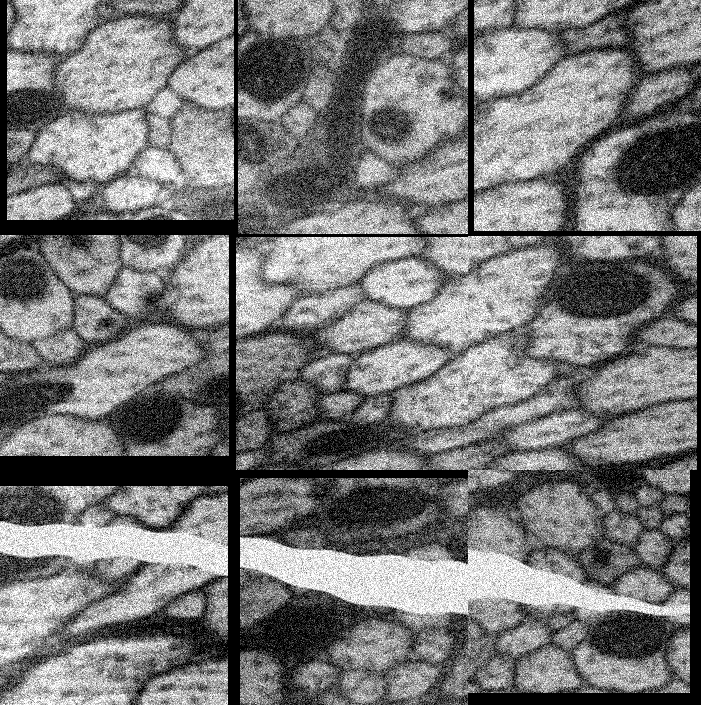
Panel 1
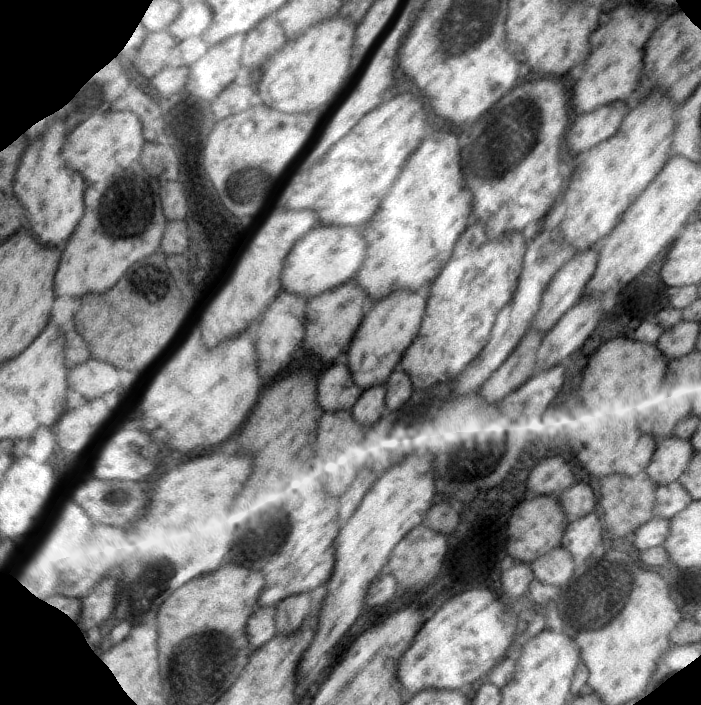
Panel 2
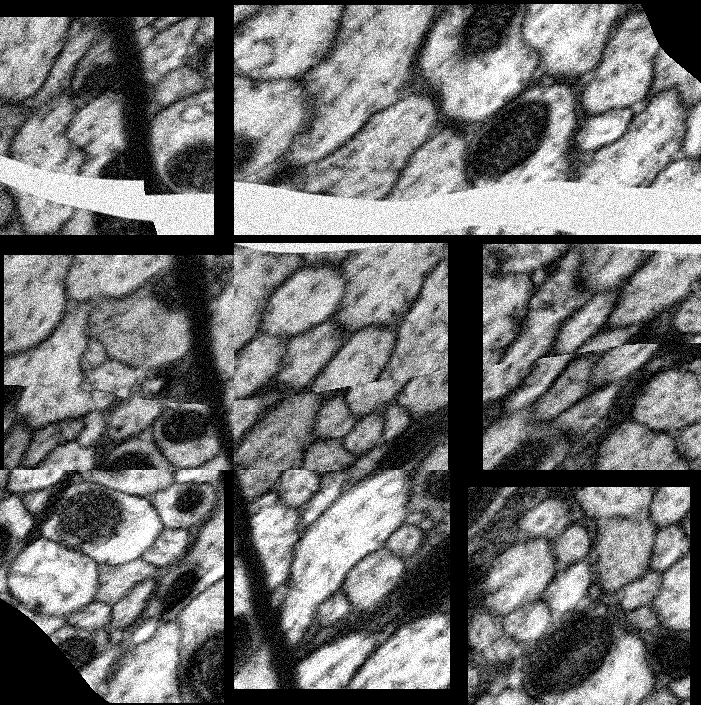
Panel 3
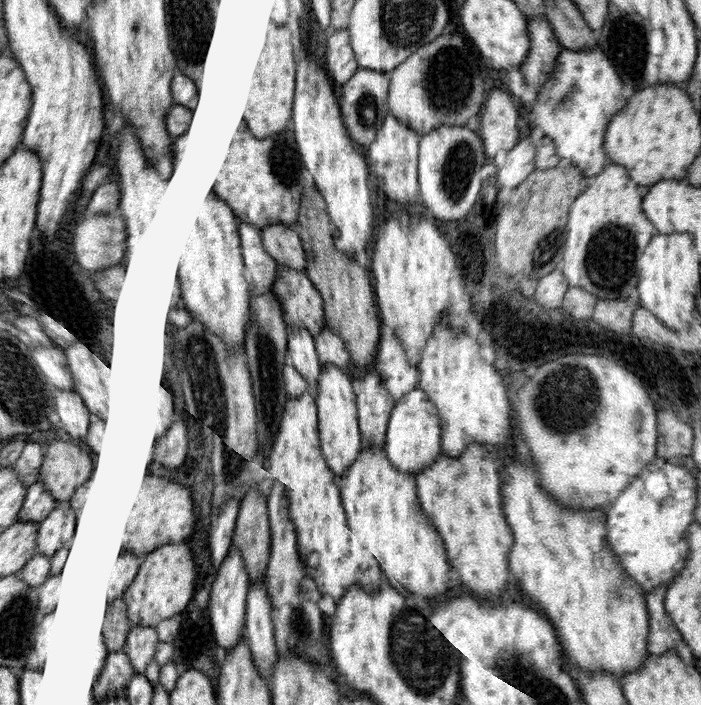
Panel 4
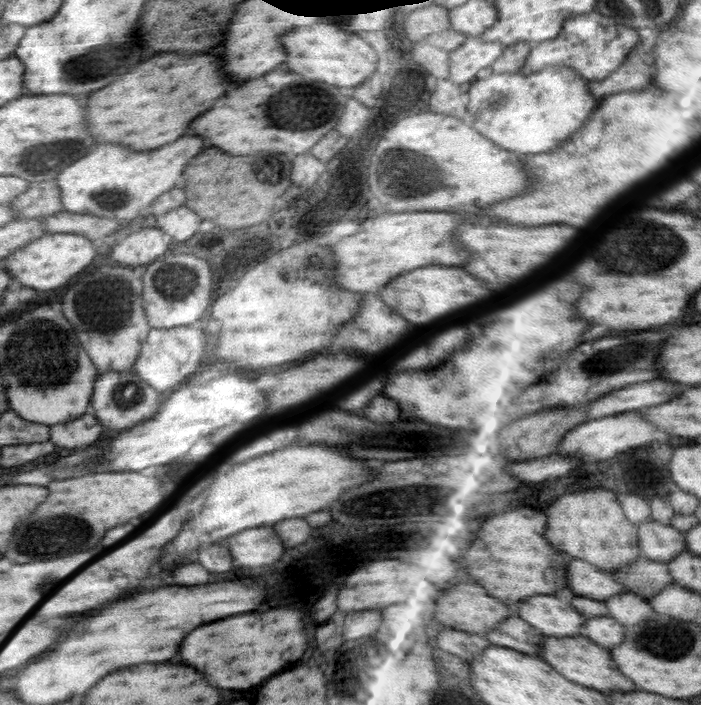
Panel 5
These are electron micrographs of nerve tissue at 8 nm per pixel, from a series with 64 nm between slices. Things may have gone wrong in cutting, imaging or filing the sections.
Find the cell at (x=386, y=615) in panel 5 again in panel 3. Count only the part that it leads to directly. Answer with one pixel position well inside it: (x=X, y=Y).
(x=567, y=589)

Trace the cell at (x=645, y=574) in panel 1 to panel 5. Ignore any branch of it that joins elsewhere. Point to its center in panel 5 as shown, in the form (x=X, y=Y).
(x=674, y=602)

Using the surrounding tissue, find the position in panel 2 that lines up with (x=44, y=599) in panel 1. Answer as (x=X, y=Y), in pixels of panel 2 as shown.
(x=252, y=698)

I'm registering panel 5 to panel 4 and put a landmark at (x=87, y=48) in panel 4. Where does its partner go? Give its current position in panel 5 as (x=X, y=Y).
(x=64, y=622)

